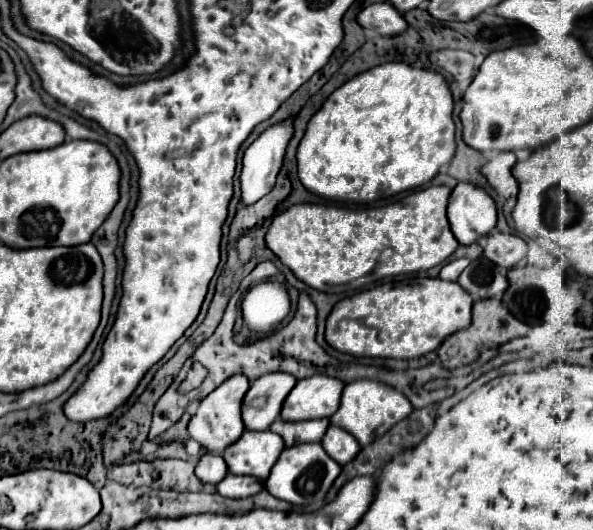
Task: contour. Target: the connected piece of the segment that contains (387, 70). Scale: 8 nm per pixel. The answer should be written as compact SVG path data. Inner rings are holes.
M404 62L370 68L334 90L308 122L296 156L298 178L308 192L320 198L354 204L368 204L418 188L430 182L440 166L448 164L454 156L456 126L452 120L452 108L452 94L444 76L432 70L412 68Z

